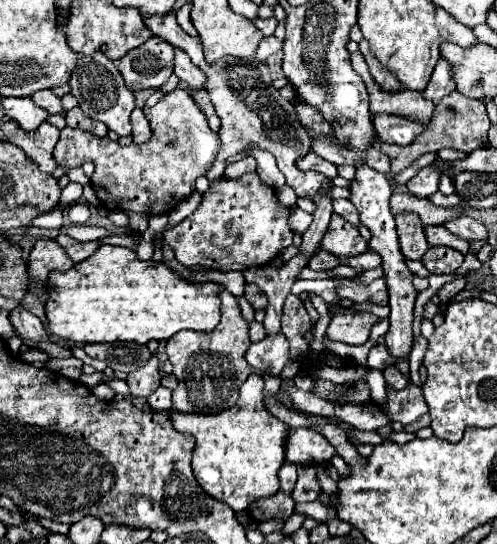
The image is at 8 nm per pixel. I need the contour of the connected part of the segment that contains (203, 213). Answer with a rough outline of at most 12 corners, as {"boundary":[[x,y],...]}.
{"boundary":[[257,172],[219,178],[163,244],[183,266],[247,270],[293,244]]}

